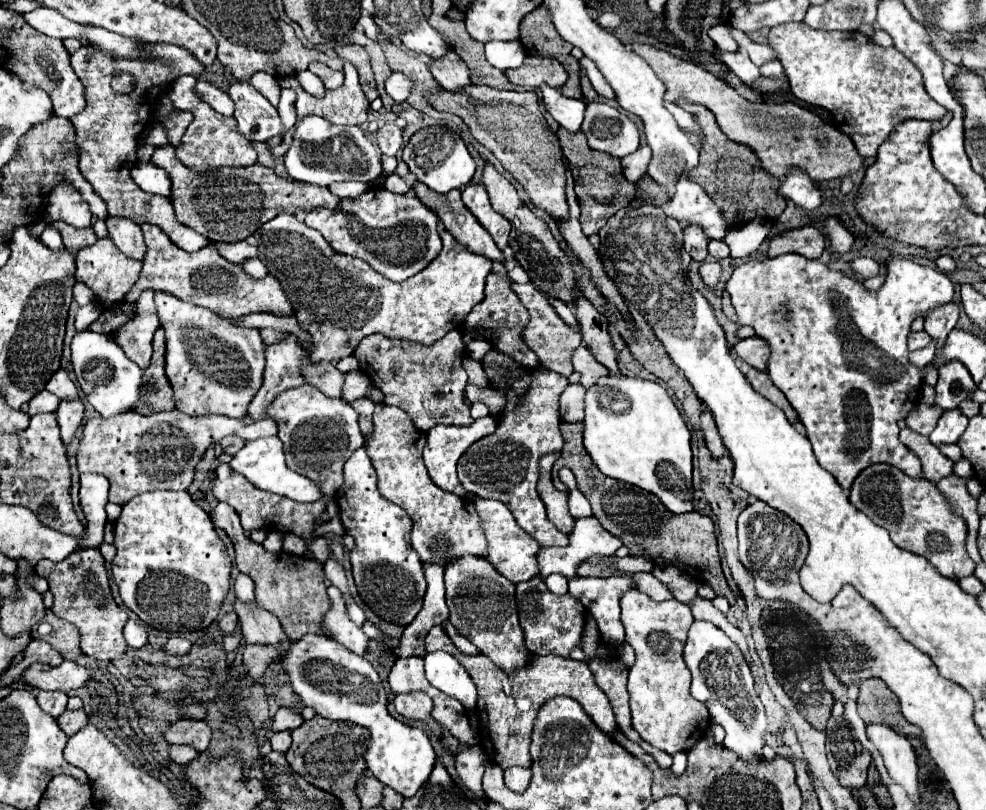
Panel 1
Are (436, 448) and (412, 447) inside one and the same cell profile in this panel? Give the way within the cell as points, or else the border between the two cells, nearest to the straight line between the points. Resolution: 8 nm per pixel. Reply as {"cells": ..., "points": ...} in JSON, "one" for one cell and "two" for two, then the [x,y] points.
{"cells":"two","points":[[427,433],[427,444],[423,451],[423,461],[432,482],[446,492],[456,494],[456,496],[467,497]]}

